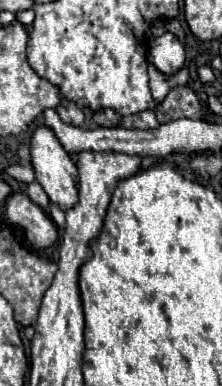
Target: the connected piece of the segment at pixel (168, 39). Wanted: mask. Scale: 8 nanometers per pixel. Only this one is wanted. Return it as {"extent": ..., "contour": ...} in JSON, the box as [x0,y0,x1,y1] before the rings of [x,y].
{"extent":[148,32,184,74],"contour":[[[166,32],[148,42],[148,60],[164,74],[174,74],[184,64],[184,46],[172,32]]]}

